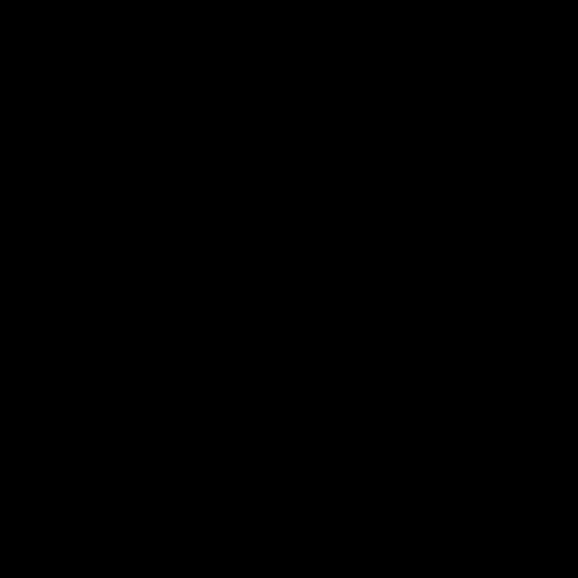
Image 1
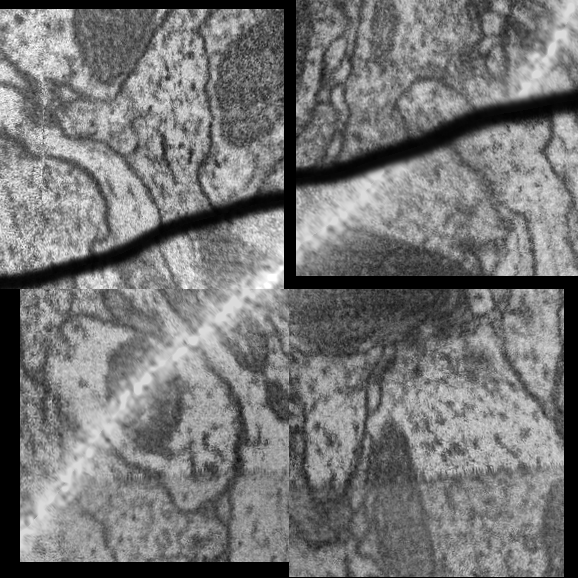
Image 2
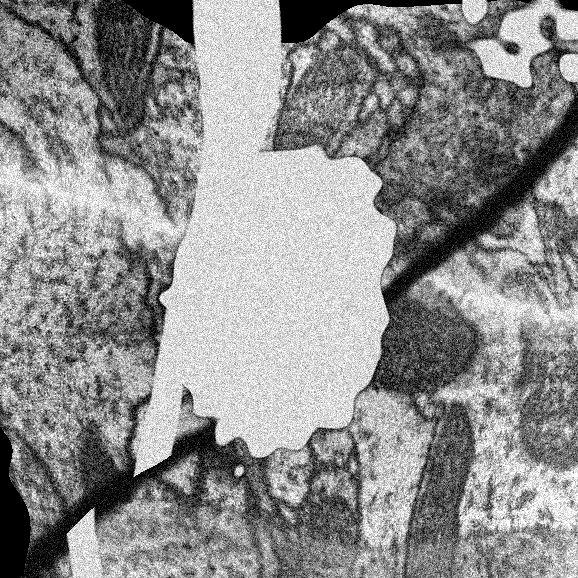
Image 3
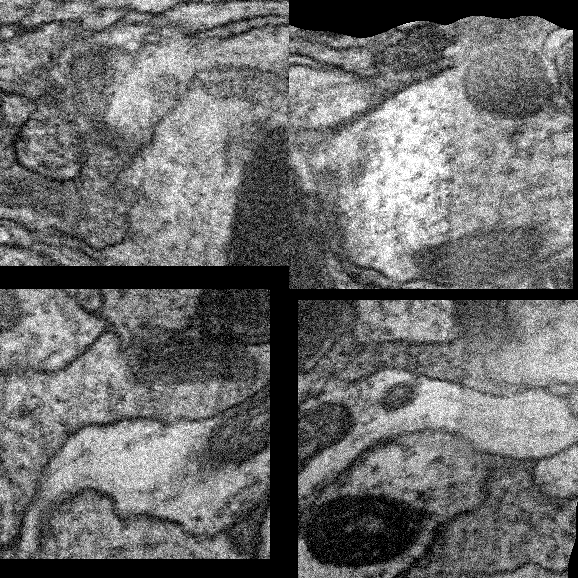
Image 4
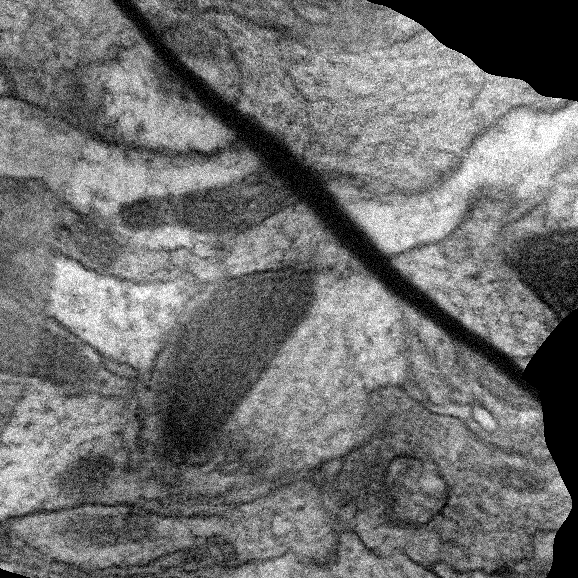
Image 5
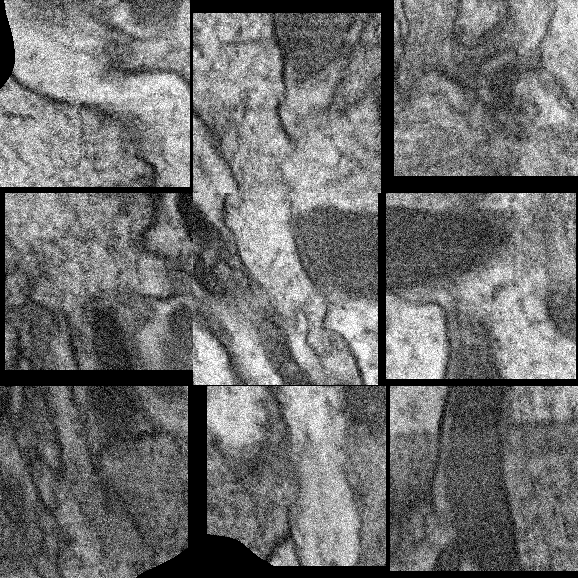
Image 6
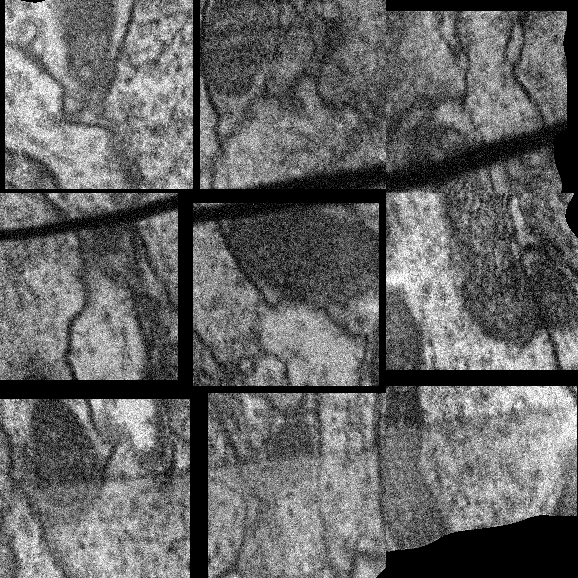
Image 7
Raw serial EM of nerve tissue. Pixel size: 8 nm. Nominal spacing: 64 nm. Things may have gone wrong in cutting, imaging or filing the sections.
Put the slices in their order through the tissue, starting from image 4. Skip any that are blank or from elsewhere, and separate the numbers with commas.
4, 2, 5, 6, 3, 7

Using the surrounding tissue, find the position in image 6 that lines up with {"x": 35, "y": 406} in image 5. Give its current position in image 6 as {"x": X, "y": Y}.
{"x": 527, "y": 406}

